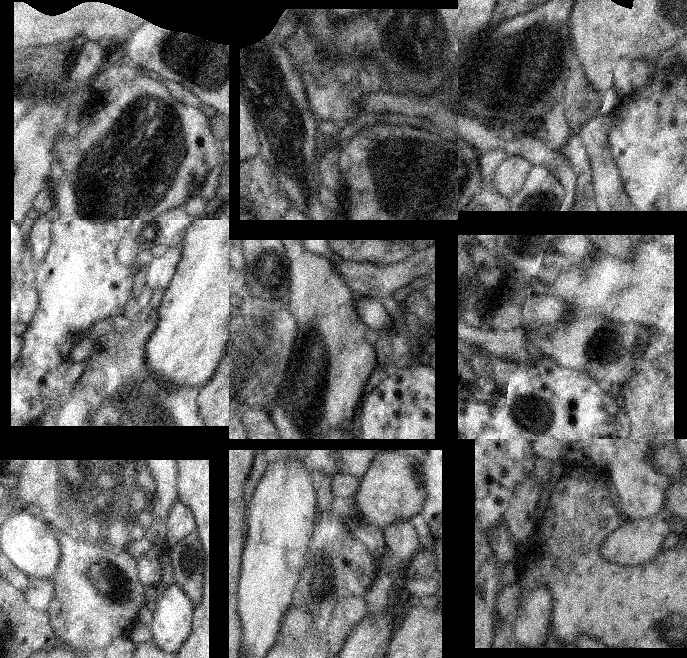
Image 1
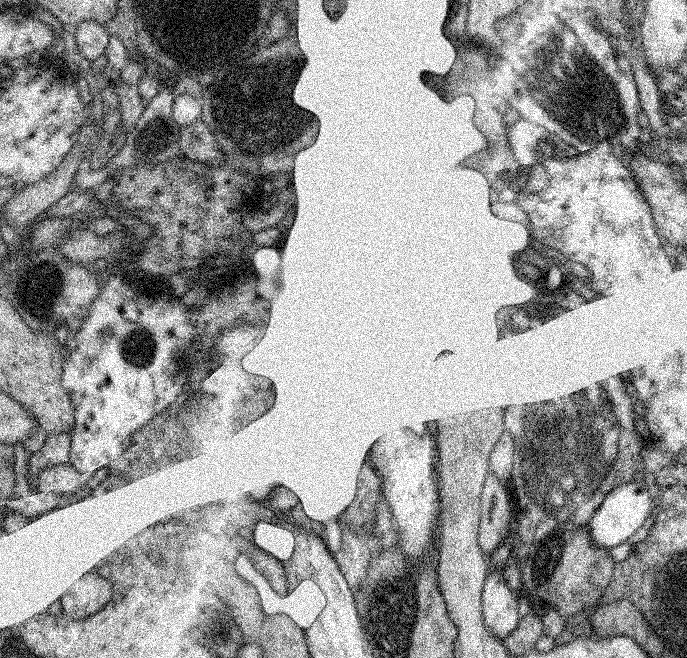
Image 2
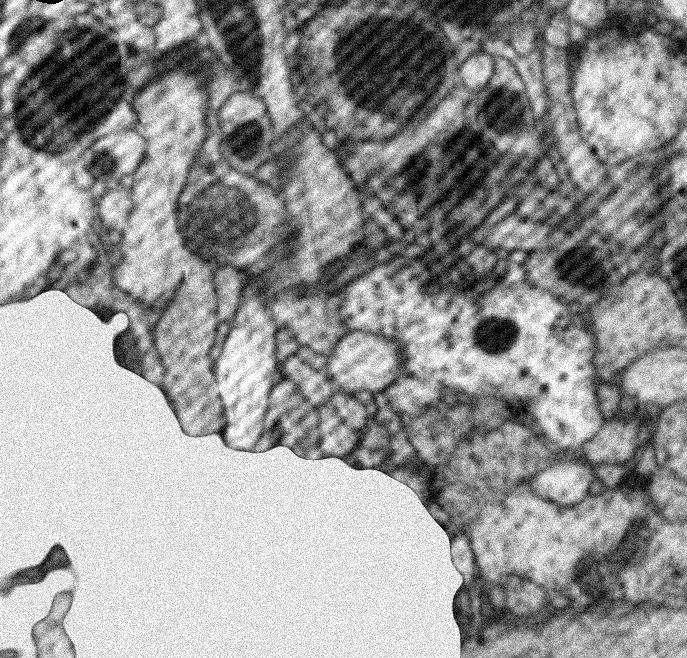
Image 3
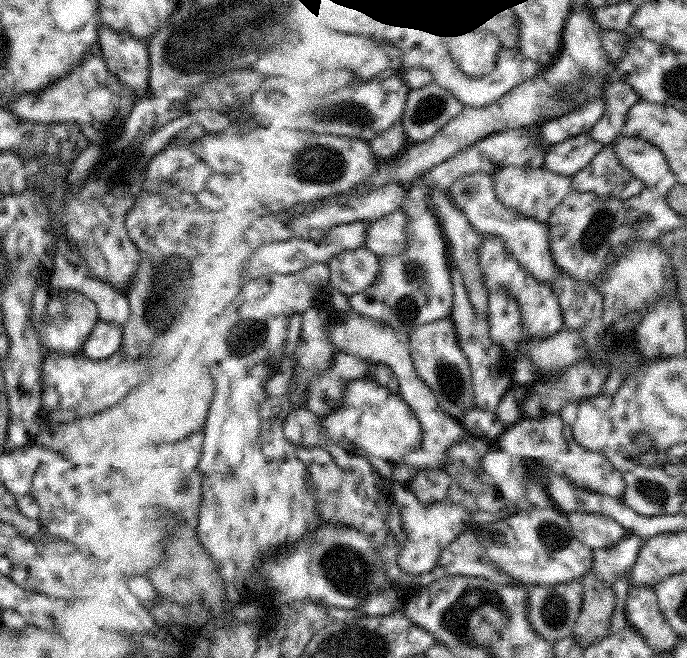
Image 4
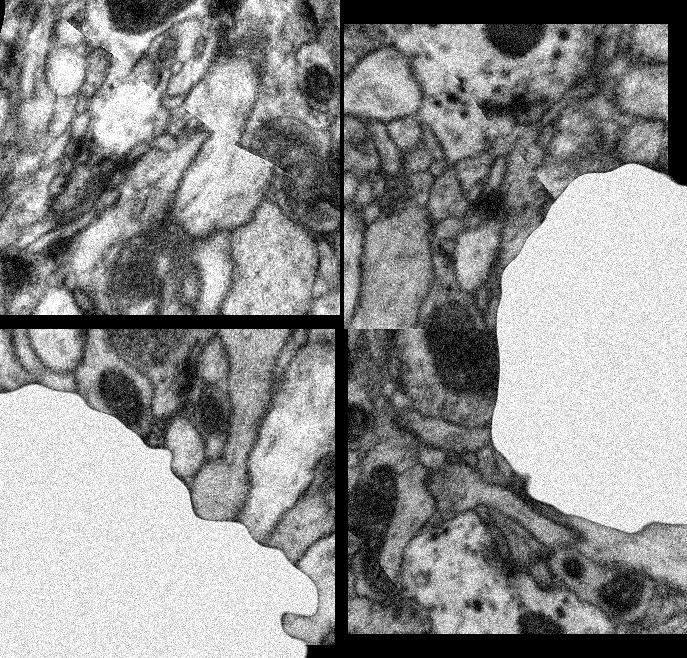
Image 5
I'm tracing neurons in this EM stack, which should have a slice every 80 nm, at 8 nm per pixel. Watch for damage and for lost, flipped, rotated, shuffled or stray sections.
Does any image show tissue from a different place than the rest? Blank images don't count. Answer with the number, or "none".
4

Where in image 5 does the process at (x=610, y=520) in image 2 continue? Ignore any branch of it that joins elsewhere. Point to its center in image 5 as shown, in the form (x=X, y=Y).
(x=57, y=333)

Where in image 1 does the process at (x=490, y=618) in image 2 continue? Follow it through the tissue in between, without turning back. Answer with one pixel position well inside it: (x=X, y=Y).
(x=172, y=621)

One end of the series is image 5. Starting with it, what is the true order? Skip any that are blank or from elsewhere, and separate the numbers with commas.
5, 1, 3, 2

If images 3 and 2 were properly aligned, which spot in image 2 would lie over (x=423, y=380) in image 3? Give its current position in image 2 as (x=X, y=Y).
(x=196, y=399)

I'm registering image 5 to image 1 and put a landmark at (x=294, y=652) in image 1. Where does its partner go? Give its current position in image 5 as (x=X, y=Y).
(x=310, y=511)

